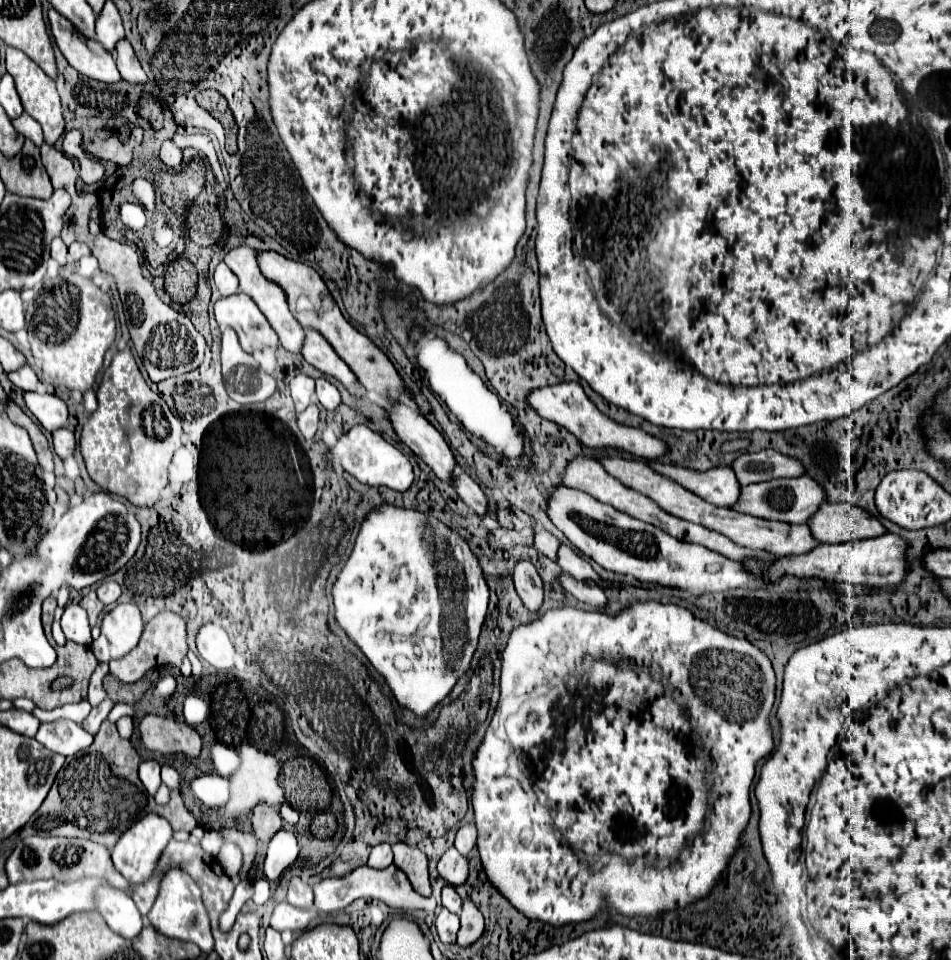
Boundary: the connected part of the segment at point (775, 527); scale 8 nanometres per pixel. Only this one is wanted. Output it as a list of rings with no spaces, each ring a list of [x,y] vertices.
[[[601,456],[597,460],[607,470],[607,474],[617,478],[623,486],[627,486],[627,488],[651,498],[653,502],[657,502],[659,508],[663,508],[667,514],[671,514],[675,518],[683,518],[683,520],[699,524],[699,526],[705,526],[713,532],[719,532],[719,534],[727,536],[731,542],[735,542],[739,546],[745,546],[745,548],[751,548],[751,550],[763,550],[763,552],[769,552],[769,554],[775,554],[775,556],[783,556],[783,554],[805,554],[811,548],[815,548],[815,544],[817,544],[811,538],[811,534],[807,530],[807,524],[791,526],[791,524],[783,524],[783,522],[767,522],[767,520],[761,520],[761,518],[755,518],[755,516],[733,512],[731,508],[713,506],[709,502],[703,502],[699,496],[691,494],[689,490],[681,488],[677,482],[673,482],[669,478],[663,478],[661,474],[655,474],[641,460],[627,460],[623,456]]]

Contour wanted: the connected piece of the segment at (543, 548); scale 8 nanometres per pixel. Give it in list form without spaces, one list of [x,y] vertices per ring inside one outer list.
[[[535,528],[535,534],[533,534],[533,546],[535,546],[541,554],[545,554],[547,558],[555,560],[555,550],[559,548],[559,540],[557,540],[551,532],[547,532],[545,528],[541,528],[541,530]]]

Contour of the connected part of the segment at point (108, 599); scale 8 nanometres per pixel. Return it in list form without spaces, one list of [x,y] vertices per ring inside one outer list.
[[[103,582],[99,588],[97,588],[97,596],[103,604],[113,604],[117,602],[117,598],[121,596],[121,586],[117,582]]]

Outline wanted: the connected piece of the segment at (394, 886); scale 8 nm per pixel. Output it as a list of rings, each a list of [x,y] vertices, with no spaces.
[[[393,864],[383,868],[383,870],[371,868],[371,866],[359,866],[359,868],[355,868],[353,872],[341,876],[341,878],[325,878],[325,880],[317,882],[313,886],[313,892],[315,892],[315,908],[319,912],[325,912],[325,914],[343,910],[343,908],[347,908],[357,898],[375,898],[375,900],[381,900],[387,906],[399,908],[399,910],[425,910],[425,912],[433,912],[435,906],[437,906],[433,896],[425,898],[425,896],[417,894],[413,890],[409,878],[405,876],[405,872],[399,870]]]

